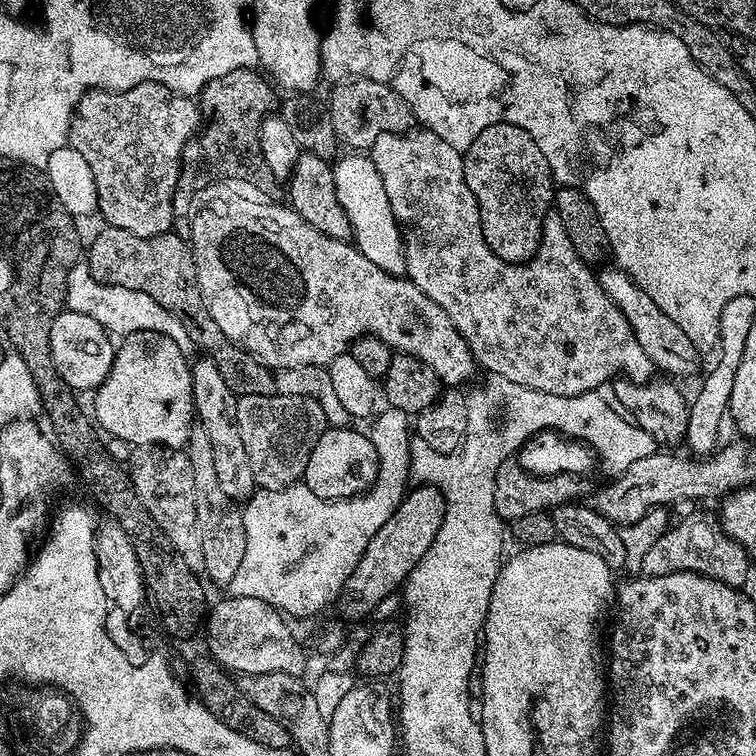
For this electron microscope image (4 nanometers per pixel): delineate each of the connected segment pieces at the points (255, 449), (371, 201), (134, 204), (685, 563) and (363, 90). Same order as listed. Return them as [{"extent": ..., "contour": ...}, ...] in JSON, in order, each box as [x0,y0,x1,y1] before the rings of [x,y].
[{"extent":[236,396,329,490],"contour":[[[242,396],[236,401],[238,406],[238,430],[242,430],[242,443],[246,445],[246,458],[250,458],[250,470],[254,470],[254,478],[256,479],[257,489],[265,488],[266,490],[282,490],[286,486],[297,483],[304,476],[306,470],[306,462],[310,462],[310,450],[314,450],[318,438],[322,438],[325,428],[329,427],[329,422],[322,414],[322,406],[318,406],[318,402],[314,402],[310,398],[302,398],[301,396]]]},{"extent":[332,155,406,276],"contour":[[[341,155],[335,161],[332,173],[334,186],[338,190],[338,202],[342,202],[346,218],[350,218],[354,246],[363,256],[370,258],[374,266],[386,270],[391,276],[404,276],[406,272],[404,237],[400,231],[400,224],[390,210],[390,198],[386,198],[382,177],[378,175],[374,162],[367,155],[344,155],[348,156]]]},{"extent":[70,82,202,238],"contour":[[[142,82],[125,92],[93,90],[80,99],[72,118],[70,146],[86,158],[90,174],[94,174],[96,205],[107,227],[130,230],[130,234],[138,234],[138,238],[154,238],[173,231],[172,204],[180,177],[180,155],[201,124],[202,112],[193,97],[171,92],[154,82]]]},{"extent":[639,510,752,588],"contour":[[[697,510],[694,514],[686,516],[677,521],[675,526],[669,527],[662,537],[656,540],[656,543],[650,548],[648,553],[644,554],[639,571],[645,576],[661,576],[676,572],[694,572],[703,576],[714,577],[733,588],[745,587],[745,582],[750,574],[750,563],[752,558],[740,543],[729,538],[723,525],[715,513],[708,514],[704,510]]]},{"extent":[326,80,414,150],"contour":[[[346,80],[335,85],[332,101],[326,107],[334,122],[336,139],[348,150],[368,150],[372,143],[387,132],[405,133],[413,127],[414,117],[410,106],[390,86],[373,80]]]}]

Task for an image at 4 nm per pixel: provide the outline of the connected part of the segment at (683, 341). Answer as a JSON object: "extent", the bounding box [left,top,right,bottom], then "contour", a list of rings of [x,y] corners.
{"extent":[598,266,701,378],"contour":[[[619,266],[611,267],[605,267],[603,269],[605,272],[599,273],[598,279],[602,290],[610,298],[610,302],[614,302],[614,306],[618,306],[618,310],[622,310],[626,322],[630,322],[630,330],[634,330],[634,338],[638,342],[638,346],[642,346],[642,350],[646,350],[646,356],[650,358],[653,369],[660,371],[661,368],[664,371],[661,373],[672,378],[694,375],[700,368],[701,353],[692,345],[690,338],[686,338],[686,334],[682,334],[682,330],[674,321],[666,318],[666,314],[662,314],[662,310],[658,310],[657,304],[650,299],[650,294],[646,294],[646,290],[637,286]]]}

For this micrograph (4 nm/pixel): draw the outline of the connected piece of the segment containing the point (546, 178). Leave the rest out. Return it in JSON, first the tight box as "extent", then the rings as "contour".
{"extent":[464,124,554,264],"contour":[[[495,124],[464,153],[464,177],[480,214],[484,247],[497,260],[508,264],[525,264],[540,249],[544,217],[554,204],[552,171],[538,150],[538,142],[526,130],[513,124]]]}

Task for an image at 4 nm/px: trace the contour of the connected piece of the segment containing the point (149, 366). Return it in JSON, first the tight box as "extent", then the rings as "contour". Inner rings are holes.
{"extent":[91,334,194,450],"contour":[[[137,334],[135,338],[123,337],[116,348],[116,357],[110,366],[110,374],[95,389],[91,411],[101,429],[105,428],[112,436],[125,440],[128,446],[159,446],[169,450],[180,450],[188,443],[194,423],[192,406],[192,364],[178,350],[163,338],[150,338]]]}

